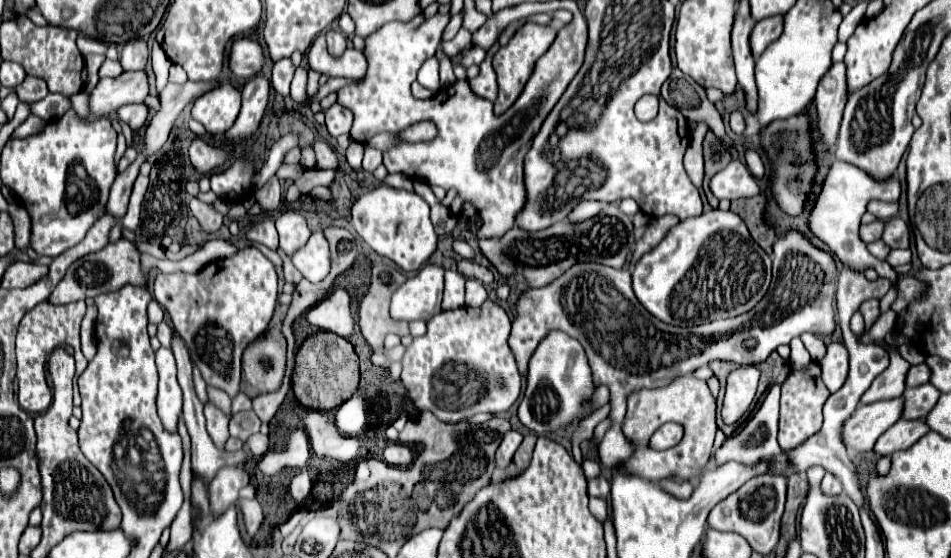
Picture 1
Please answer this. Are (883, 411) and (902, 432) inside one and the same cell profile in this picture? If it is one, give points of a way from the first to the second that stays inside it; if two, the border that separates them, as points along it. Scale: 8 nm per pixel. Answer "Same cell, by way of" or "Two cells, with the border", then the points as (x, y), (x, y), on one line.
Two cells, with the border (873, 450), (877, 439), (882, 434), (885, 434), (885, 431), (891, 425), (896, 424), (902, 418)

